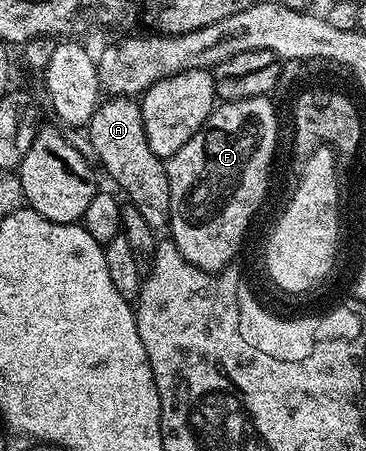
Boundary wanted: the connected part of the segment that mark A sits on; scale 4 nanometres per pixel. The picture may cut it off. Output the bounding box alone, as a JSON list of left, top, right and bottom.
[86,97,170,228]

